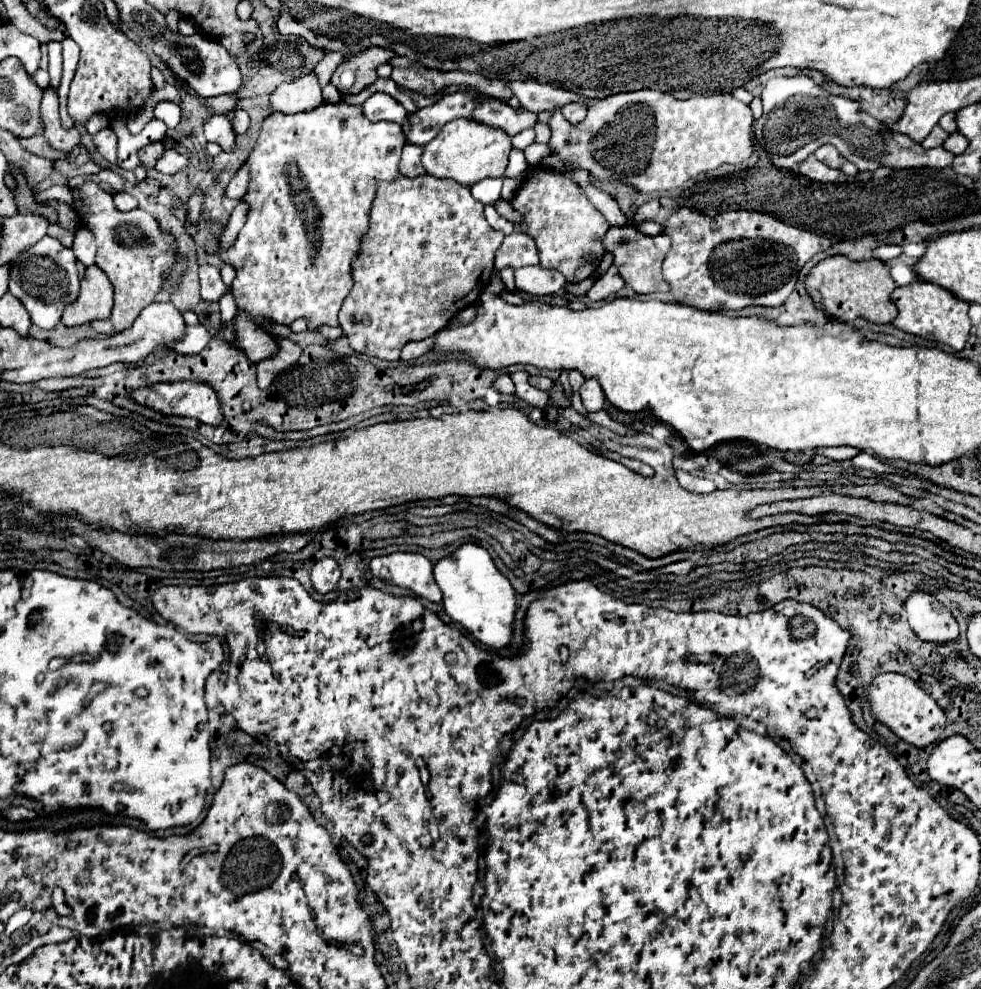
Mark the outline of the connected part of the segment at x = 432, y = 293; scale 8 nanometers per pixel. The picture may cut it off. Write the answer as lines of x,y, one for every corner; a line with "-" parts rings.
401,175
395,181
379,183
369,213
369,229
359,239
359,253
353,261
353,289
339,311
339,325
351,349
367,357
399,361
405,343
435,335
485,291
495,269
495,251
503,243
503,237
501,231
495,231
487,223
483,203
465,185
431,175

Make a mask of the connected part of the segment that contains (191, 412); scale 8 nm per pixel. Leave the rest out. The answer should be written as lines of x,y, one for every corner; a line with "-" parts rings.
177,381
177,383
155,383
155,385
147,385
147,387
139,387
135,391
129,393
129,397
143,405
143,407
151,407
153,411
159,411
163,415
177,415
177,417
193,417
205,425
219,425
223,423
223,409
221,409
221,401
219,395
215,393
215,389
211,389
211,385
207,385
205,381

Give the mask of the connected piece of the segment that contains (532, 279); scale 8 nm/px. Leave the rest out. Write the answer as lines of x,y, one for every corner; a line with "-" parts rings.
529,265
515,271
517,289
531,295
551,295
565,287
565,277
559,271
543,269
541,265

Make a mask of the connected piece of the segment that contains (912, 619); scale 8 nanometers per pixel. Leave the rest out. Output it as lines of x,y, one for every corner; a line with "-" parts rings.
915,591
905,601
905,607
909,613
909,625
921,641
931,641
937,645
959,641
957,621
947,607
937,601
937,597

